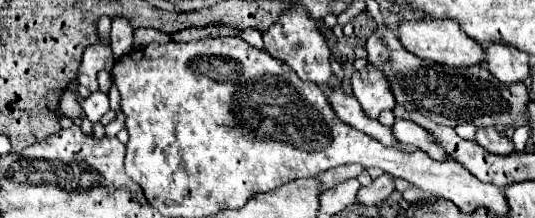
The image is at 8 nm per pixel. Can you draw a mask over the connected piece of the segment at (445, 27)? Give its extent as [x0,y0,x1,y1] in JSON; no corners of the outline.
[399,19,483,67]

